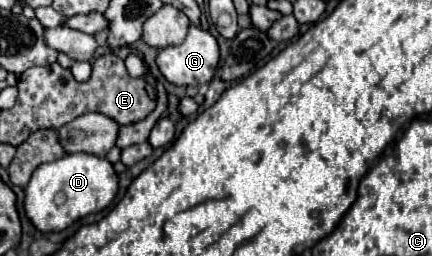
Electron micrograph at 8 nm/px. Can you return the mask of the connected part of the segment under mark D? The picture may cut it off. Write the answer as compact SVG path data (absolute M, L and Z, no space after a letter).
M89 153L65 155L51 163L41 163L33 171L29 185L25 187L25 215L43 233L63 231L73 221L109 207L115 199L117 187L117 173L105 157L95 157Z

